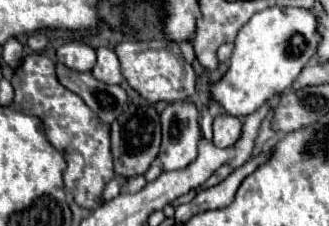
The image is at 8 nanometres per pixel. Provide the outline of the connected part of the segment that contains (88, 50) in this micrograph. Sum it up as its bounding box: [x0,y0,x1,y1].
[56,41,96,71]

